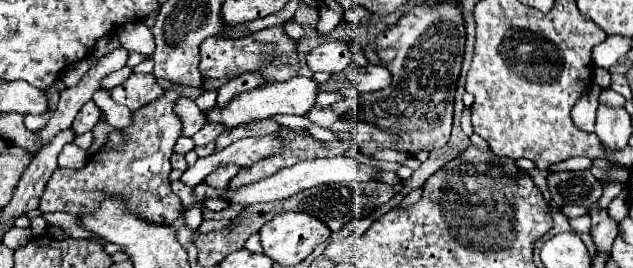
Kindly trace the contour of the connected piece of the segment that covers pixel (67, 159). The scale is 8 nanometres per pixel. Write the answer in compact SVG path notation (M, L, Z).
M66 144L58 156L58 166L62 168L82 168L88 162L90 154L76 144Z

